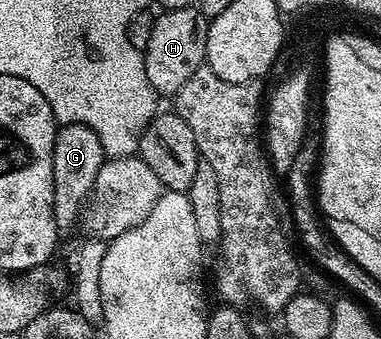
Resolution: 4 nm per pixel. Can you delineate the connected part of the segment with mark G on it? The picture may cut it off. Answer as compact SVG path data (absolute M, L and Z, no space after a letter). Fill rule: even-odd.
M64 124L56 131L53 142L53 214L55 225L60 233L67 234L71 227L80 223L85 211L85 205L91 195L91 187L97 176L97 170L101 170L105 159L105 153L97 134L88 124Z

